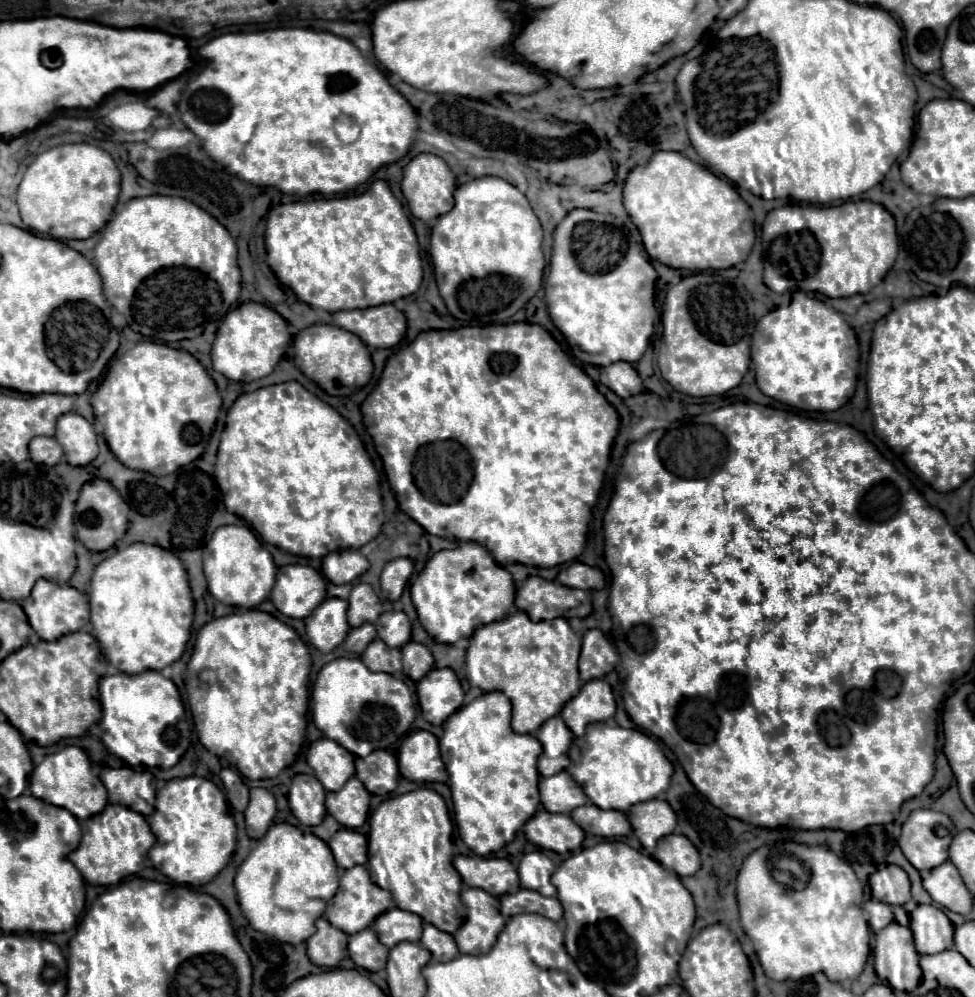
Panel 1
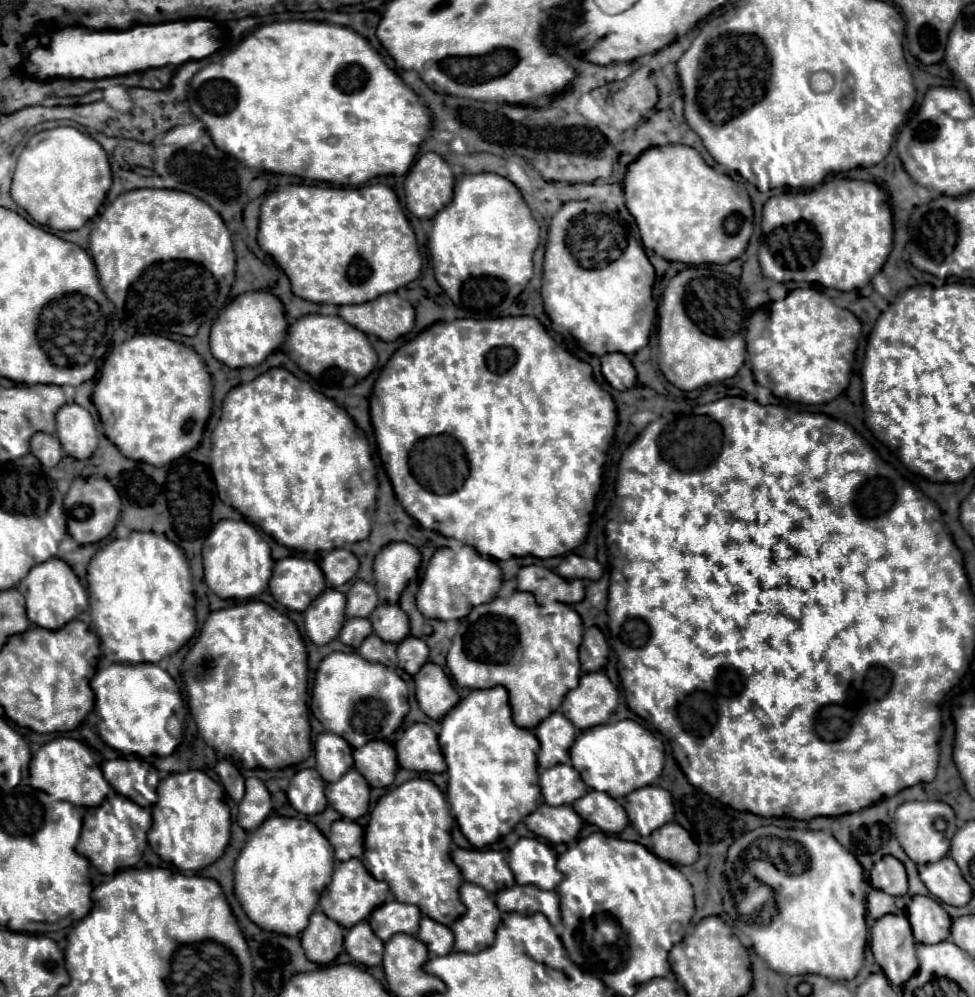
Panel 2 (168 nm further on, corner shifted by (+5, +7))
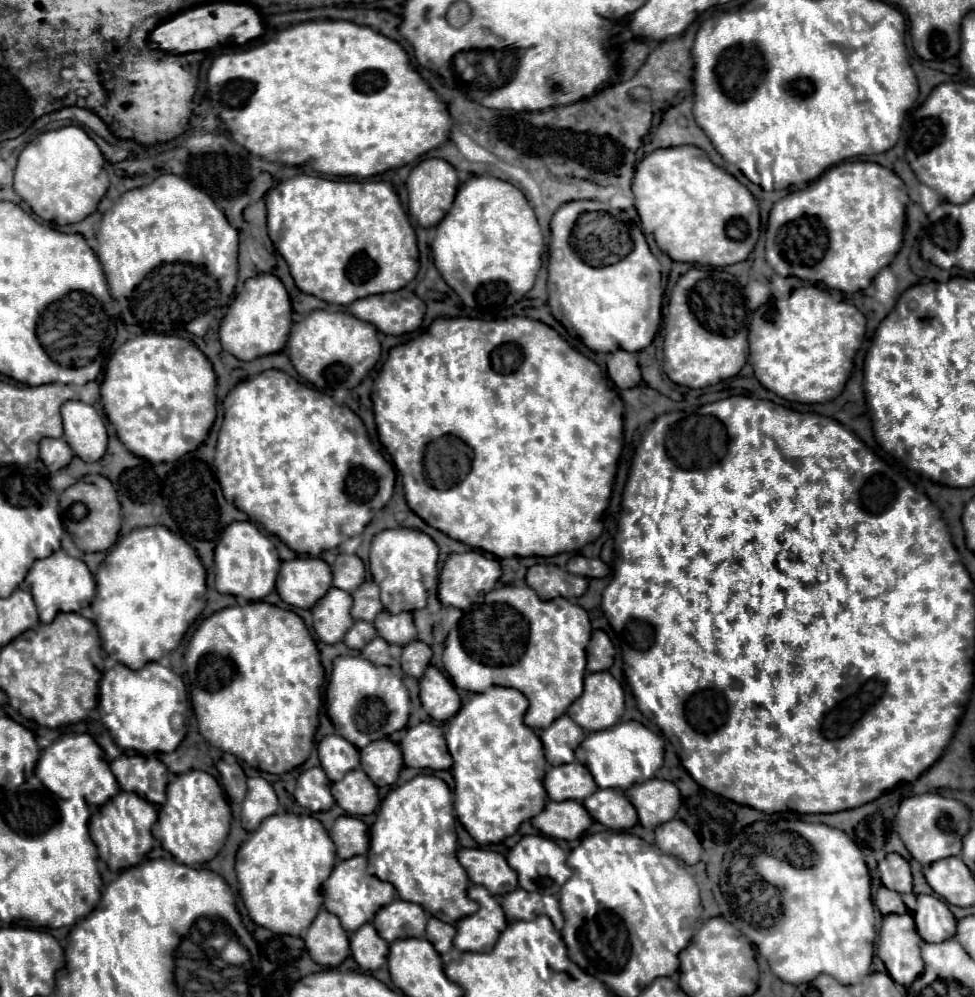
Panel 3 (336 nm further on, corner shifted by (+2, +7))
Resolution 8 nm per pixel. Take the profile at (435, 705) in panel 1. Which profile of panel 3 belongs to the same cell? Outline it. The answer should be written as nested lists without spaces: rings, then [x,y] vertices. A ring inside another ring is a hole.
[[[429,665],[421,677],[421,703],[435,721],[451,719],[461,707],[459,693],[435,665]]]

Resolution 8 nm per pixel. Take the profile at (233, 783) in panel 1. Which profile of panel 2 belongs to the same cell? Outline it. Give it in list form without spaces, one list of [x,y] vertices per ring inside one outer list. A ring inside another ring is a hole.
[[[224,759],[224,761],[218,761],[218,763],[216,763],[214,771],[218,773],[220,783],[224,785],[226,793],[228,793],[236,803],[240,803],[242,797],[244,797],[244,777],[242,777],[242,773],[238,771],[238,767],[236,767],[232,761],[226,761],[226,759]]]

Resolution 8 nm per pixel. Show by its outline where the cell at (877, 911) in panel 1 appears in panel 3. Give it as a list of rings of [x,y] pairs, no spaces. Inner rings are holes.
[[[879,887],[877,895],[875,895],[875,907],[881,911],[881,915],[889,915],[889,913],[905,913],[907,907],[901,901],[901,895],[897,891],[891,891],[887,887]]]

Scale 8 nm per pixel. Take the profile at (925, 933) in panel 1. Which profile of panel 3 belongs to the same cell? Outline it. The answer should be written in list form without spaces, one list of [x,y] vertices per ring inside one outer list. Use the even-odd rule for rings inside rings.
[[[917,895],[917,909],[913,911],[917,933],[927,943],[941,943],[955,937],[957,921],[949,907],[933,895]]]

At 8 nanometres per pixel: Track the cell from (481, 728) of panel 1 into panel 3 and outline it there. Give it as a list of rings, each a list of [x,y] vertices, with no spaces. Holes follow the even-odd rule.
[[[493,687],[483,693],[467,693],[462,696],[459,713],[447,721],[445,741],[453,757],[451,775],[455,780],[453,807],[456,817],[463,823],[467,833],[479,843],[499,843],[505,837],[513,835],[519,825],[527,819],[533,819],[547,803],[547,793],[543,787],[545,777],[545,755],[541,739],[523,723],[527,711],[527,699],[517,689]]]

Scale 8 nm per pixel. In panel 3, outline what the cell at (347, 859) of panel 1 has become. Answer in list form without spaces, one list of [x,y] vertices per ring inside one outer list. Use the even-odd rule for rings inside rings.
[[[349,815],[339,817],[333,829],[329,831],[329,835],[337,845],[339,859],[365,855],[369,851],[369,829],[357,817],[349,817]]]

